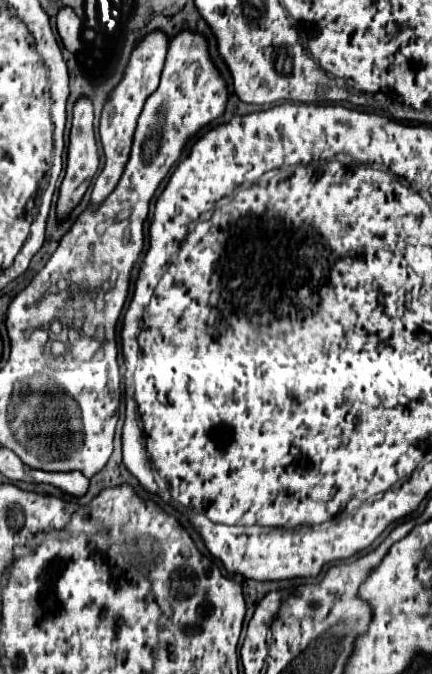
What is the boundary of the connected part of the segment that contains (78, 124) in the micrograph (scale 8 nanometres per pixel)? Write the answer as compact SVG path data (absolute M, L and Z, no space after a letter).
M82 95L76 99L74 109L72 109L72 129L70 129L70 143L68 143L68 161L66 161L66 177L60 187L60 199L58 199L58 217L64 219L74 205L82 199L86 193L92 177L98 171L98 149L96 149L96 139L94 139L94 127L92 127L92 101Z

